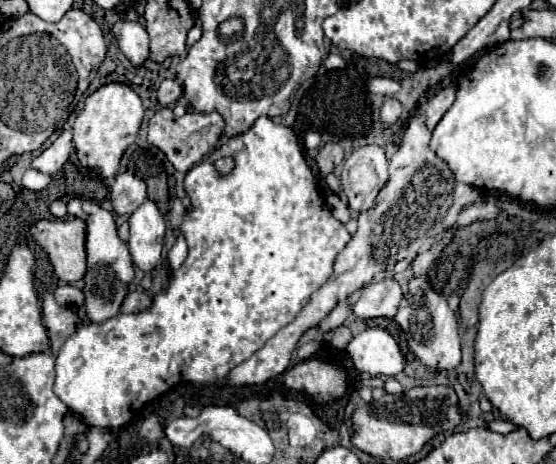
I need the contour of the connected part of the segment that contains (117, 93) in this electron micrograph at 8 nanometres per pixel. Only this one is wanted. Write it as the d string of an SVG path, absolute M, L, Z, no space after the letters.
M123 84L101 86L97 92L93 92L85 100L85 108L73 124L73 144L77 150L79 162L91 170L97 170L107 180L119 176L121 156L125 148L131 142L135 142L141 120L143 120L141 100L129 86L123 86Z

